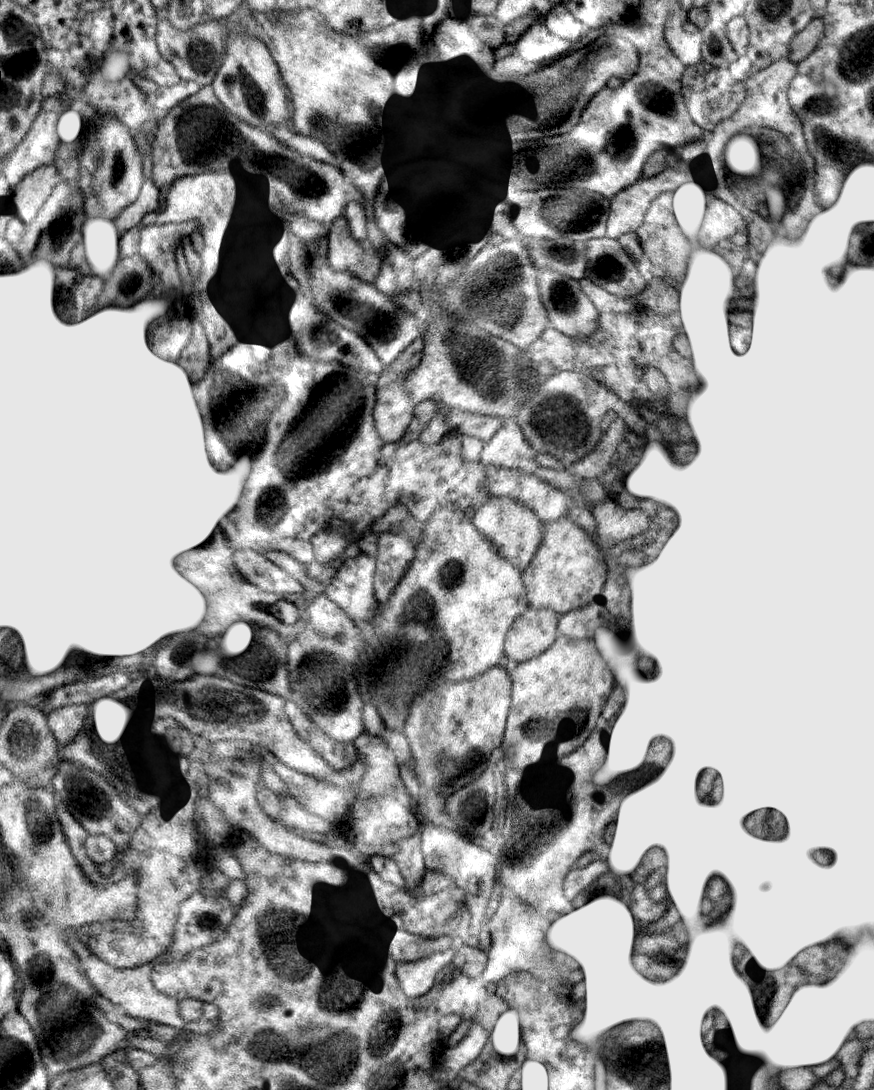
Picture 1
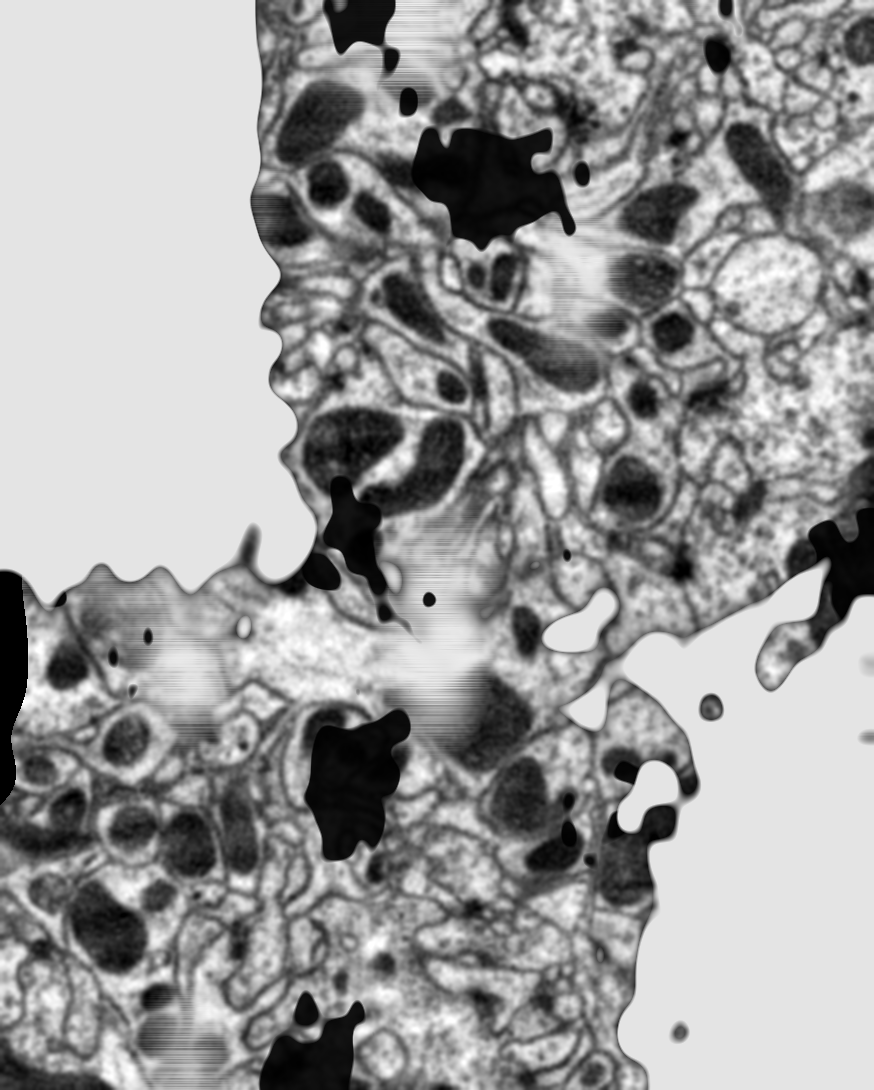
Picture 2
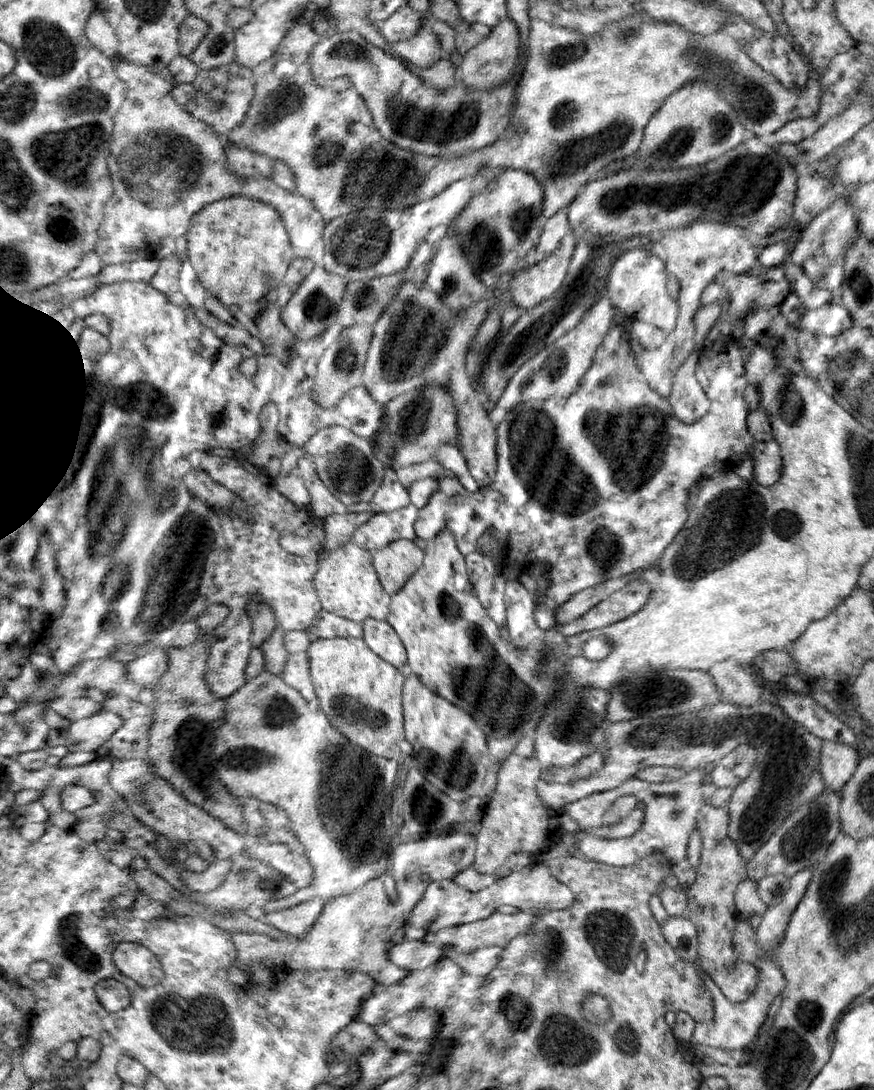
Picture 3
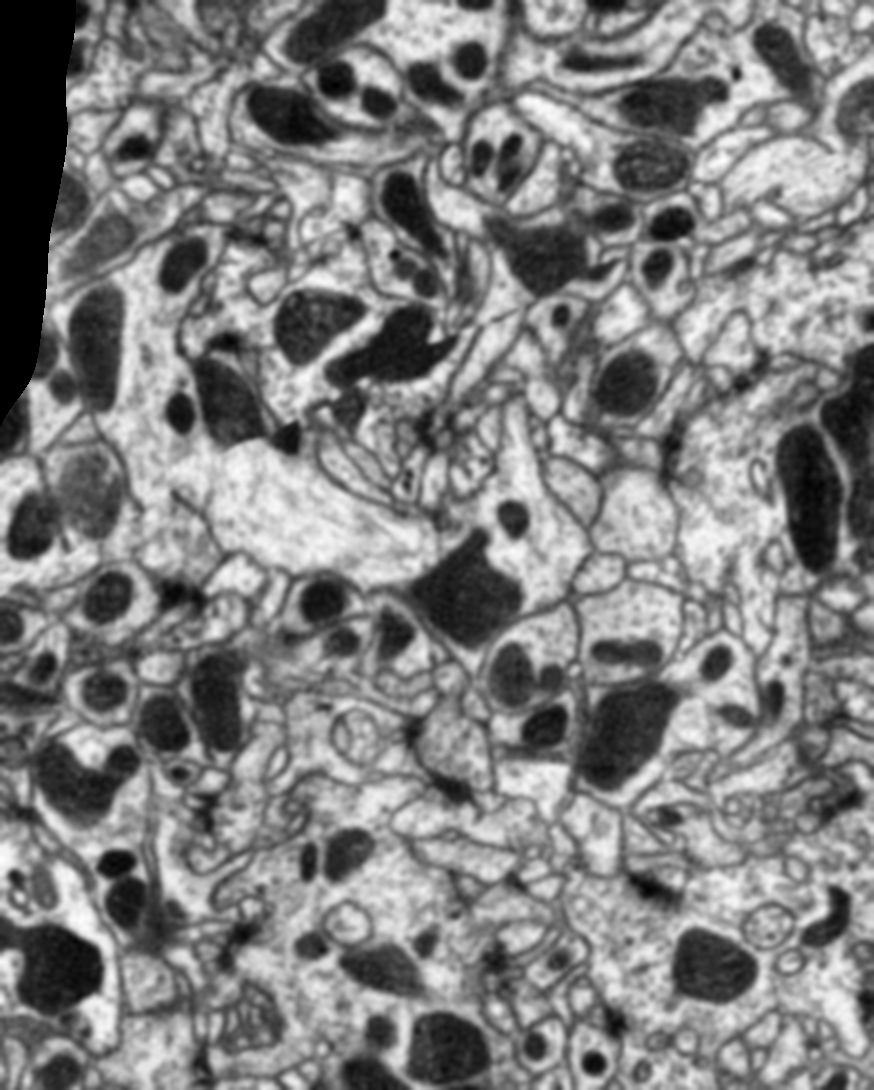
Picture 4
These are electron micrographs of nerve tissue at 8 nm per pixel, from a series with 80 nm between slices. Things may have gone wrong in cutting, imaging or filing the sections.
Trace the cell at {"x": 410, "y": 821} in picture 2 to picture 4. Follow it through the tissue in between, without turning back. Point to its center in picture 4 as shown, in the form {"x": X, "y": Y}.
{"x": 454, "y": 748}

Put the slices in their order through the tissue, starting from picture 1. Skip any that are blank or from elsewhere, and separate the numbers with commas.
1, 3, 4, 2

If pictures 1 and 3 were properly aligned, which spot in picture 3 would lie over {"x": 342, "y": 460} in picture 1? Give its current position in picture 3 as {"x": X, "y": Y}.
{"x": 528, "y": 496}

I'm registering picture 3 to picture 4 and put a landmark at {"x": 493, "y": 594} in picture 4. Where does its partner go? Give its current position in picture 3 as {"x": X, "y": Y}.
{"x": 473, "y": 691}

